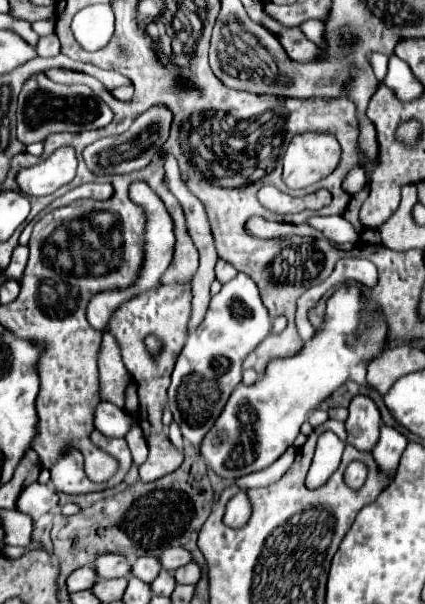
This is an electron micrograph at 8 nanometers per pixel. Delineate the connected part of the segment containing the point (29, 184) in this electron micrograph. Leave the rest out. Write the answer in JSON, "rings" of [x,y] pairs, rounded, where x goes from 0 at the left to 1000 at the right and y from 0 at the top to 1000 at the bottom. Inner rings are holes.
{"rings":[[[144,243],[92,273],[49,280],[40,286],[40,303],[59,323],[101,326],[167,303],[176,293],[176,283],[181,283],[176,250],[167,243]]]}

